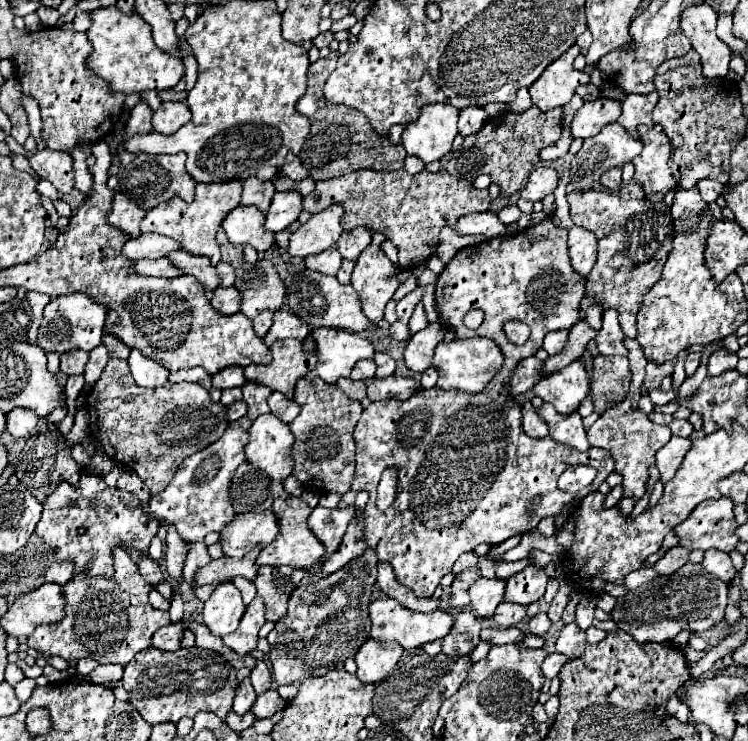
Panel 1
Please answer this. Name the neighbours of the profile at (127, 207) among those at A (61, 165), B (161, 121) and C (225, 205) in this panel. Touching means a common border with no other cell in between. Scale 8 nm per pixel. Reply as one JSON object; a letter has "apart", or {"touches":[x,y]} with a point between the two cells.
{"A":"apart","B":"apart","C":{"touches":[141,221]}}

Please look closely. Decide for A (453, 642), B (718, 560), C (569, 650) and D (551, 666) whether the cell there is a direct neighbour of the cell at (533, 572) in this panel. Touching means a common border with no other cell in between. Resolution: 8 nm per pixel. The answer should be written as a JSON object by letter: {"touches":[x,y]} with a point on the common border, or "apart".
{"A":"apart","B":"apart","C":"apart","D":"apart"}

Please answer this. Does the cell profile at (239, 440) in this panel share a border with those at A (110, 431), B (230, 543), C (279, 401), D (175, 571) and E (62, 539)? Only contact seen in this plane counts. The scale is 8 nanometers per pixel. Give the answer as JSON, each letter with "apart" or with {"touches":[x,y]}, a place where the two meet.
{"A":{"touches":[186,458]},"B":{"touches":[229,523]},"C":"apart","D":{"touches":[181,536]},"E":{"touches":[153,516]}}

